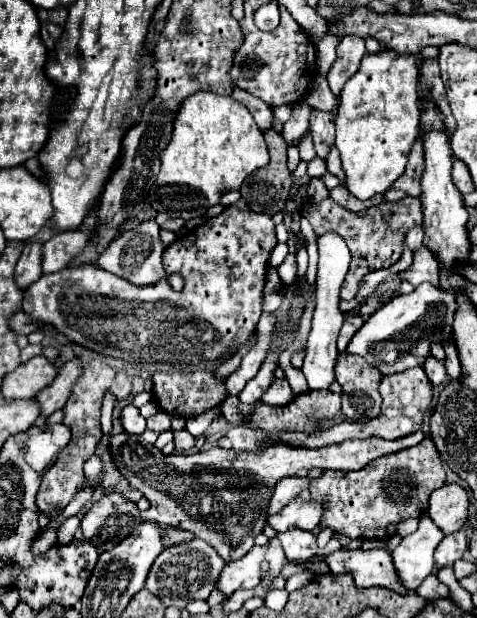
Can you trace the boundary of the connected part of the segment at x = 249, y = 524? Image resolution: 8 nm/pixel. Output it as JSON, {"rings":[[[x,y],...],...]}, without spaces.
{"rings":[[[422,431],[406,435],[406,439],[384,441],[368,437],[364,441],[344,441],[338,445],[328,445],[322,449],[296,449],[288,445],[266,447],[264,451],[226,451],[220,447],[198,451],[194,455],[164,455],[154,445],[144,443],[140,435],[112,435],[110,449],[112,459],[120,473],[138,489],[148,501],[150,509],[144,511],[144,519],[154,519],[162,525],[180,527],[192,531],[196,537],[204,539],[218,551],[218,555],[228,563],[230,559],[240,559],[254,545],[254,537],[262,533],[266,523],[266,507],[276,483],[284,477],[292,477],[306,469],[336,469],[336,471],[356,471],[366,467],[366,463],[396,453],[406,447],[414,447],[424,439]]]}

